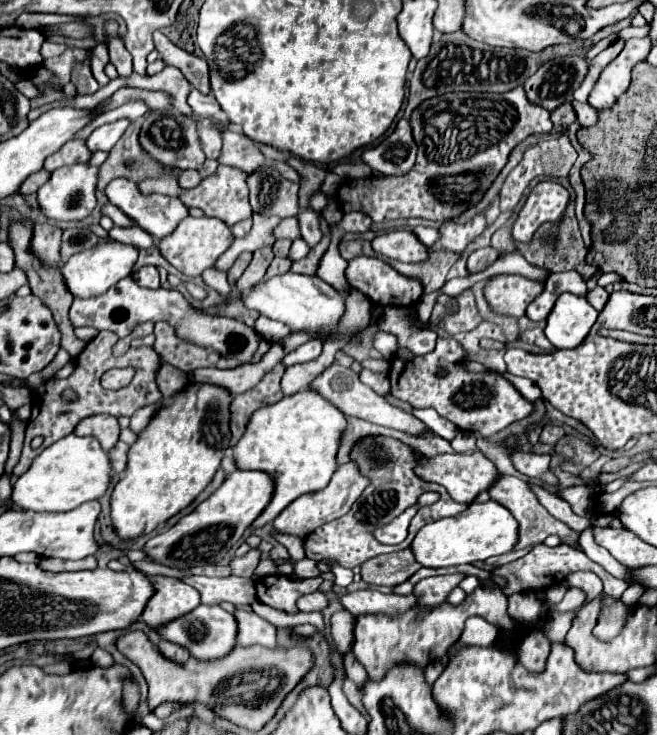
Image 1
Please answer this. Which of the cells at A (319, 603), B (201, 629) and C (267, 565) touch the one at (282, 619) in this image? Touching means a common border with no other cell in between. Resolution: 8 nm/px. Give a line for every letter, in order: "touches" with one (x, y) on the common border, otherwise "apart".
A: touches (310, 611)
B: apart
C: apart

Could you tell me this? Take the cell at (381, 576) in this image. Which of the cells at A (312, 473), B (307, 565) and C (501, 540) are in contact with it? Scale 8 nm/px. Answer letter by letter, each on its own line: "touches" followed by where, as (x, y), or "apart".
A: apart
B: apart
C: touches (414, 557)

